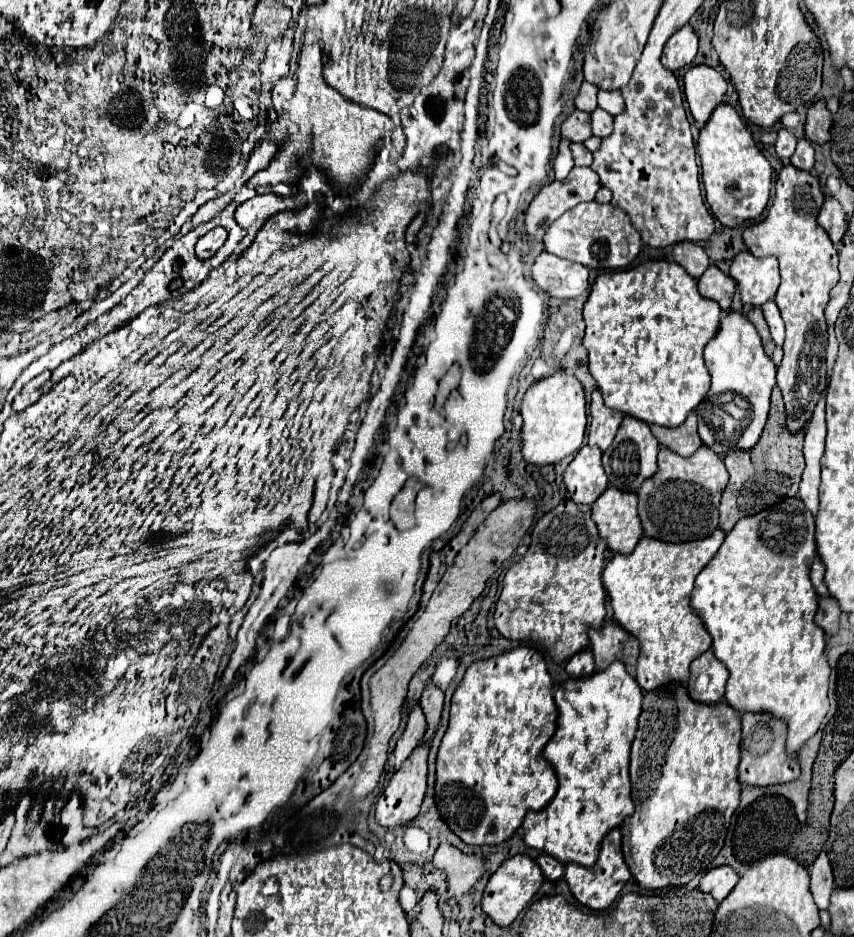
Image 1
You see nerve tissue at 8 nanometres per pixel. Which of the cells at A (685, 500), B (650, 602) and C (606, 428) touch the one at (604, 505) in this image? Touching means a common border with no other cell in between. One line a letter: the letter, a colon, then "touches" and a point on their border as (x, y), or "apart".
A: touches (638, 515)
B: touches (632, 550)
C: apart

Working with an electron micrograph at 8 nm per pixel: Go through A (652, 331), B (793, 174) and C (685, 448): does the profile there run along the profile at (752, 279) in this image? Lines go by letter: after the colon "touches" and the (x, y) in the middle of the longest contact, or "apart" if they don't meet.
A: apart
B: touches (778, 266)
C: apart

